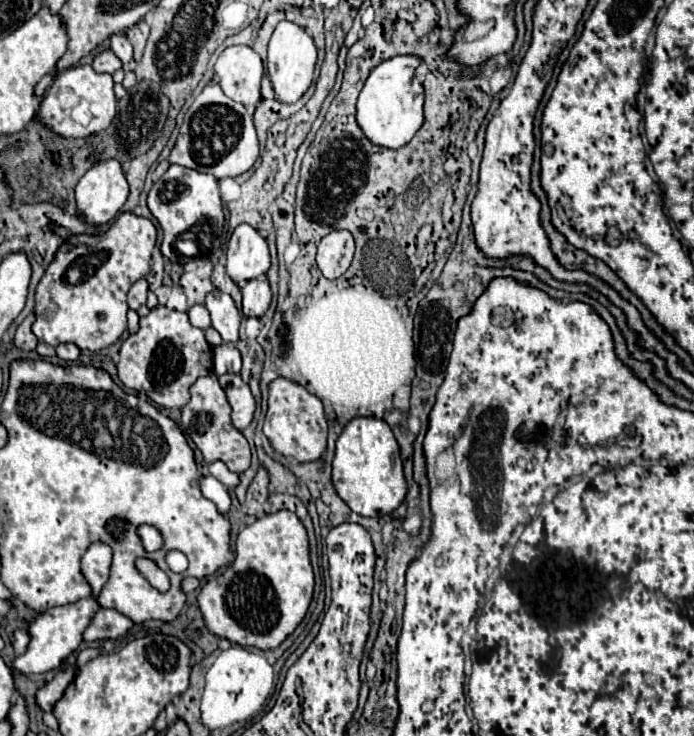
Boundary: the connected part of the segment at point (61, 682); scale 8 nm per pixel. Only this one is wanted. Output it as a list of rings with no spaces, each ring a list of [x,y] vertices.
[[[71,665],[71,667],[67,667],[67,669],[63,669],[63,671],[59,671],[49,683],[45,683],[39,691],[37,691],[37,695],[35,695],[35,705],[41,709],[41,711],[51,711],[53,709],[53,705],[61,699],[61,695],[65,693],[65,689],[67,689],[67,685],[73,681],[73,677],[77,675],[77,671],[79,671],[79,667],[77,665]]]

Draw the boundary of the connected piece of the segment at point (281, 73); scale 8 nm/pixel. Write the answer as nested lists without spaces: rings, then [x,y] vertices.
[[[281,21],[269,41],[269,53],[267,53],[267,75],[273,83],[275,95],[283,103],[295,103],[301,99],[301,95],[311,87],[313,83],[313,71],[317,63],[317,47],[313,39],[301,29],[299,25],[291,21]]]

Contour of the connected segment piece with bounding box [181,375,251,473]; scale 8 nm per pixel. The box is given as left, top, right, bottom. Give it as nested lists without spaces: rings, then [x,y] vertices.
[[[215,375],[199,377],[191,385],[191,399],[183,407],[181,417],[183,429],[189,433],[191,441],[197,445],[197,449],[203,453],[203,459],[207,463],[223,461],[233,473],[243,473],[251,465],[251,447],[243,433],[233,427],[231,423],[231,405],[225,397],[225,391],[219,385],[219,379]]]

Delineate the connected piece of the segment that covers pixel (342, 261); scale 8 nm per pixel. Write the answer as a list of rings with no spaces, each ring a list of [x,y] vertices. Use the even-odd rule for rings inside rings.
[[[337,229],[321,239],[317,251],[317,267],[327,279],[337,279],[349,269],[353,253],[355,253],[353,235],[345,229]]]

